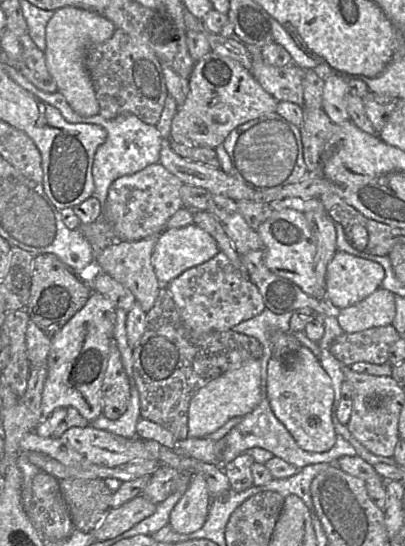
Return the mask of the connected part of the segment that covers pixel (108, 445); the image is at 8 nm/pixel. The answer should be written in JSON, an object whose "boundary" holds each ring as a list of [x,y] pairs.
{"boundary":[[[91,424],[84,427],[71,427],[58,438],[45,438],[37,435],[34,431],[30,431],[20,441],[21,451],[38,451],[67,466],[74,466],[80,462],[90,462],[96,465],[114,467],[133,460],[158,461],[158,452],[161,446],[153,440],[122,437],[96,429]]]}

